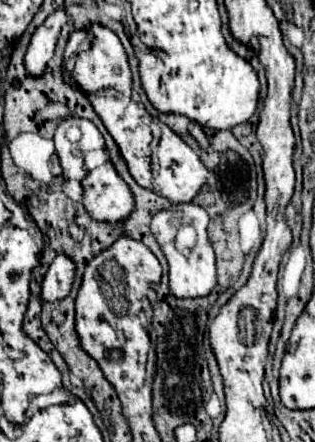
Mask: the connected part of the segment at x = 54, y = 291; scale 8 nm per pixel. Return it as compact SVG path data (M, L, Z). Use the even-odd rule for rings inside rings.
M58 256L50 264L50 268L42 280L40 298L48 300L48 302L60 300L70 292L72 282L74 282L74 262L66 256Z

